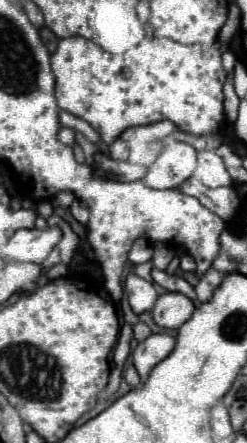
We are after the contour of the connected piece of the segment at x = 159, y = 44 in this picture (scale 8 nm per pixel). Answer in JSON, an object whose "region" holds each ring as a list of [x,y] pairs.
{"region":[[[152,28],[146,30],[146,38],[136,46],[132,48],[130,52],[126,54],[110,54],[106,50],[102,50],[98,44],[94,44],[92,40],[88,38],[82,38],[82,36],[70,36],[70,38],[64,38],[60,40],[58,48],[56,48],[56,54],[52,54],[52,70],[54,70],[54,76],[58,80],[58,106],[82,120],[86,120],[98,134],[100,134],[100,140],[110,146],[116,138],[120,138],[120,134],[132,126],[148,126],[148,124],[154,124],[154,122],[160,122],[160,120],[170,120],[174,122],[174,126],[182,132],[188,132],[188,134],[194,134],[194,136],[202,136],[202,134],[208,134],[208,132],[216,132],[220,126],[222,126],[222,120],[224,120],[224,110],[222,110],[222,86],[224,86],[224,80],[226,80],[226,72],[222,68],[222,54],[220,54],[220,42],[216,40],[214,44],[210,46],[184,46],[184,44],[178,44],[170,38],[158,38],[152,34]]]}

